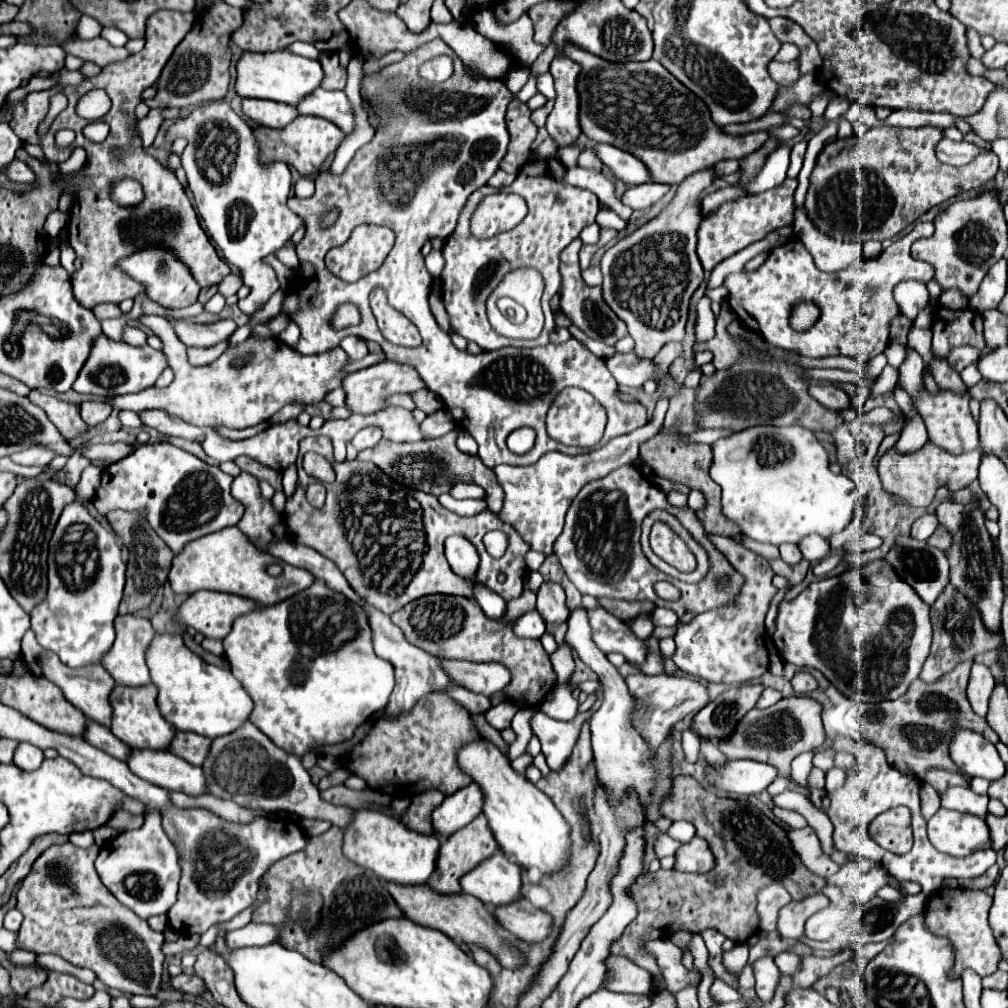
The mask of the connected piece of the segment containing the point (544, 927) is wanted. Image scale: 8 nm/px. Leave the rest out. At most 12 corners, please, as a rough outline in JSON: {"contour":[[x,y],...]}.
{"contour":[[527,899],[493,913],[501,927],[525,943],[541,943],[553,917]]}

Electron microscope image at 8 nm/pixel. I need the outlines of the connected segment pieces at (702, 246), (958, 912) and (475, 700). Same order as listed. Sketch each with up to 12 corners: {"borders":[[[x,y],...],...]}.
{"borders":[[[797,179],[703,217],[701,265],[793,225]],[[937,891],[931,933],[957,949],[953,973],[997,971],[985,891]],[[467,689],[449,693],[473,715],[487,713],[491,701],[485,695]]]}

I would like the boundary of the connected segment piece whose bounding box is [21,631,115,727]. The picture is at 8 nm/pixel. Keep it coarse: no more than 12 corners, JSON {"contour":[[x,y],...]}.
{"contour":[[23,637],[21,655],[87,719],[111,725],[115,681],[101,665],[69,669]]}

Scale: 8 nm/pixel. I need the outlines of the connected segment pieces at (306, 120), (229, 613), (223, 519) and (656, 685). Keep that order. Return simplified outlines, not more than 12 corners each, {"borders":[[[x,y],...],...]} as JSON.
{"borders":[[[301,115],[285,129],[255,127],[261,161],[313,177],[345,133]],[[197,591],[177,623],[223,639],[233,617],[257,605],[245,597]],[[171,443],[103,469],[93,505],[145,511],[173,553],[239,523],[233,477]],[[627,675],[637,729],[653,749],[711,701],[705,683]]]}

